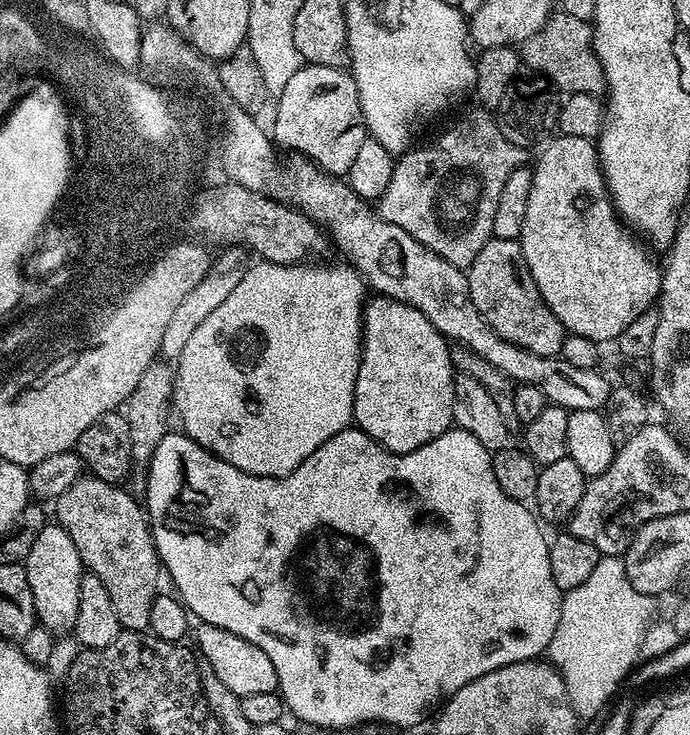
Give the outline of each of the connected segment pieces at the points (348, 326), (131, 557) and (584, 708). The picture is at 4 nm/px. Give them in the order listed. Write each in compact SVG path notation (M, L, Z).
M268 260L253 263L245 270L244 277L223 303L215 307L202 324L194 330L194 334L187 339L179 359L174 364L174 383L172 385L172 403L175 415L180 415L179 427L185 436L190 437L198 446L210 450L222 462L230 462L230 466L238 466L246 474L255 476L285 476L322 442L334 438L344 428L353 423L352 407L354 406L354 382L358 378L358 366L362 351L362 309L366 303L366 284L361 275L351 266L340 264L312 264L301 262L299 264L272 264Z
M84 474L74 482L74 486L70 486L70 490L66 490L66 494L54 501L54 520L66 530L66 534L70 534L74 550L78 550L85 569L91 575L102 578L106 594L110 594L110 602L114 605L114 614L118 614L121 629L144 632L150 622L150 606L158 595L156 583L159 582L160 576L162 580L162 565L152 541L152 529L145 509L137 497L136 500L119 483L111 484L94 475Z
M616 556L601 557L586 581L561 597L558 625L555 626L554 637L548 643L546 656L549 663L559 670L567 688L568 701L579 719L592 718L600 713L622 680L626 680L637 665L656 604L655 597L635 590L626 575L623 559Z

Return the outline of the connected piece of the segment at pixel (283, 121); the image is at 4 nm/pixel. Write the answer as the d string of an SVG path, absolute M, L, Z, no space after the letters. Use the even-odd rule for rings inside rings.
M304 64L290 82L278 93L277 118L271 138L281 149L307 157L321 171L331 176L343 177L350 170L350 164L330 169L322 162L316 152L322 152L328 142L330 146L338 146L342 134L354 134L354 144L359 144L365 135L364 115L358 98L358 86L354 82L351 71L317 64Z

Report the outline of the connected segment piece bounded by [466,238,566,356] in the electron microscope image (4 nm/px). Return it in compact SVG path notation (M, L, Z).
M490 239L466 269L469 296L482 318L508 343L536 355L559 356L566 335L562 322L546 306L520 249L519 240Z

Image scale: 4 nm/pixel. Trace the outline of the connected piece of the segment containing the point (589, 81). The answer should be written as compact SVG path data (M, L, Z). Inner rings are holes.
M559 10L553 11L542 30L519 45L518 51L525 69L552 81L561 93L600 94L605 91L604 71L592 45L592 24L587 20L574 18Z

